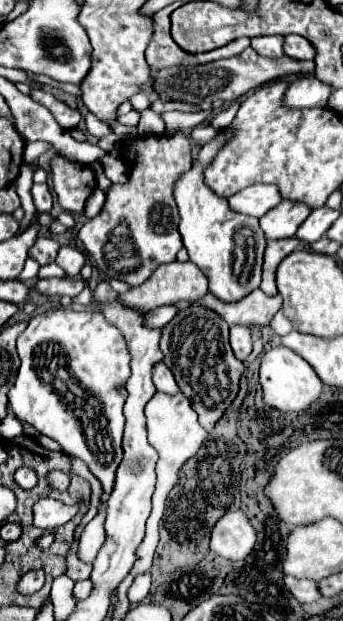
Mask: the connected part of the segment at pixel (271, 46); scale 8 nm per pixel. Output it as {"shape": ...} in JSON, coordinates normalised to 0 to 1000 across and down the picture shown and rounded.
{"shape":[[[755,58],[732,61],[732,77],[778,93],[819,93],[825,90],[825,58]]]}

